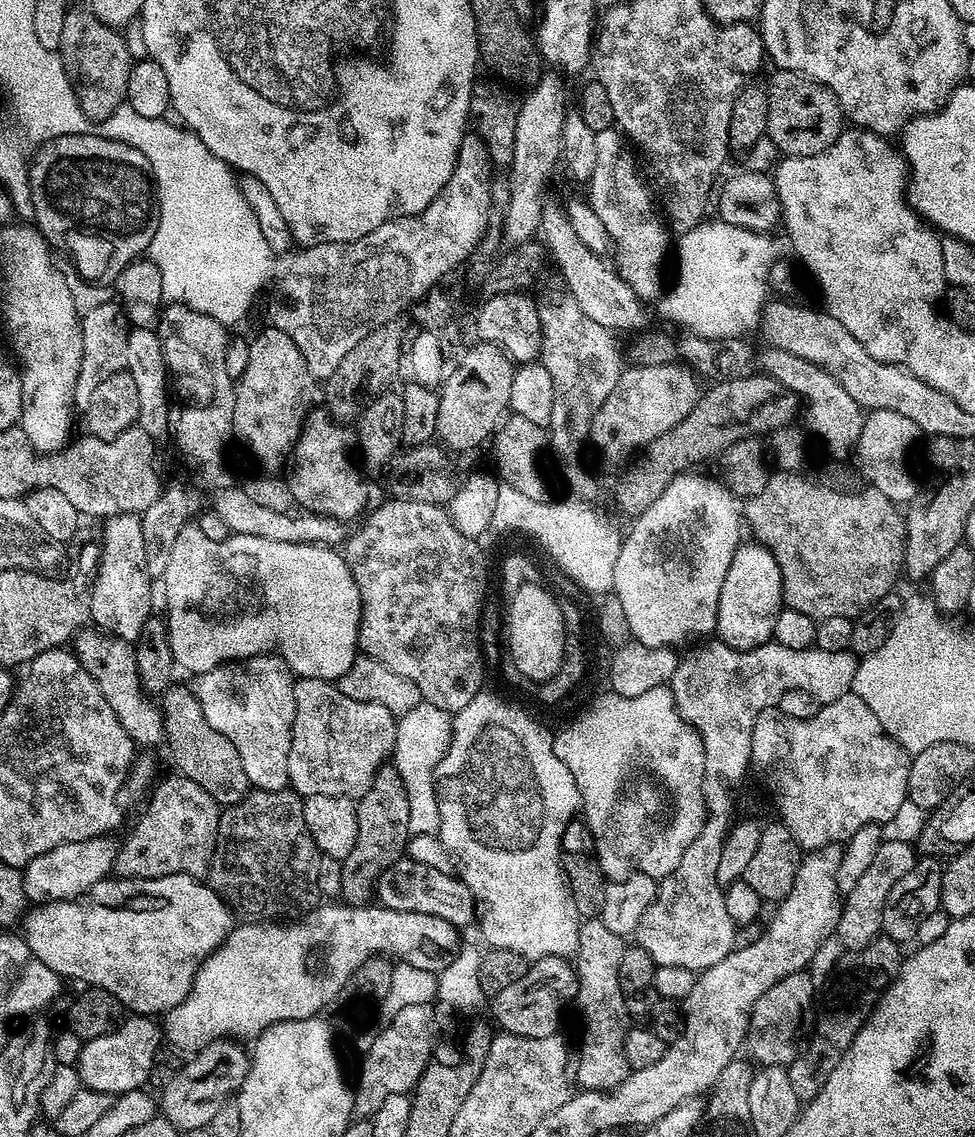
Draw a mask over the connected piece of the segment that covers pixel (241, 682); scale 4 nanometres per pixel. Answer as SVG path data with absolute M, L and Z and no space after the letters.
M251 656L249 660L229 662L220 667L201 672L191 681L192 692L198 698L198 706L202 706L202 714L206 714L206 722L218 730L230 742L234 742L234 750L238 750L238 758L242 758L242 766L246 766L246 778L253 789L262 792L282 792L289 787L288 759L290 758L290 742L292 741L292 723L296 713L294 702L294 686L296 680L279 656Z

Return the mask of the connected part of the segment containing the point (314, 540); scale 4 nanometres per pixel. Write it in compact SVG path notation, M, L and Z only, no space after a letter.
M221 487L216 496L214 511L226 522L229 533L254 534L254 538L271 538L273 542L290 542L291 544L322 544L336 546L345 539L345 525L329 516L319 516L307 510L281 510L270 504L259 504L246 495L243 487Z

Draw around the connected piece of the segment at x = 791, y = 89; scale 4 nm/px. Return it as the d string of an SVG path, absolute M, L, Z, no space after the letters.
M776 70L773 73L768 82L766 81L769 102L767 131L770 133L777 153L784 156L809 156L826 150L846 128L846 117L838 98L825 84L809 80L799 72Z

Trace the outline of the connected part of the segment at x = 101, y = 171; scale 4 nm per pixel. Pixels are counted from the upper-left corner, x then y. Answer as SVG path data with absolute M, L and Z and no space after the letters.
M70 134L69 136L55 136L53 140L48 140L45 144L39 145L35 149L34 155L30 160L28 169L28 191L32 193L32 211L34 213L35 223L38 225L40 233L45 238L51 237L52 232L52 208L62 215L68 216L68 220L72 224L80 227L80 232L84 236L64 236L60 240L60 244L66 251L72 255L72 260L76 263L76 268L88 280L93 280L96 284L104 284L107 280L116 282L128 264L137 258L143 257L147 253L148 246L154 238L154 230L160 221L160 205L156 203L156 182L152 174L152 164L146 158L146 154L142 154L142 150L138 150L134 146L126 146L117 140L111 140L99 134Z

